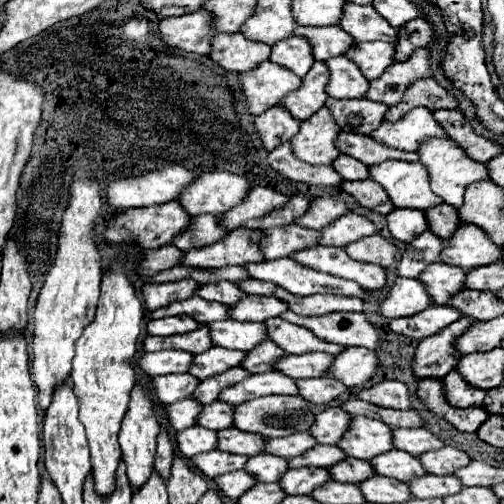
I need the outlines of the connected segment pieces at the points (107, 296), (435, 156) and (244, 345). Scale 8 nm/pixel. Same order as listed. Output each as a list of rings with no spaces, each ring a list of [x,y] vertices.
[[[116,263],[114,271],[102,279],[102,293],[96,309],[96,317],[90,327],[84,329],[76,341],[76,355],[72,361],[72,389],[78,397],[78,419],[86,427],[90,453],[92,453],[92,479],[98,497],[108,497],[116,489],[116,469],[122,459],[118,433],[124,413],[128,409],[130,391],[134,387],[132,357],[136,353],[136,339],[140,335],[140,321],[144,317],[144,305],[136,295],[124,269]]]
[[[430,137],[418,145],[416,153],[420,155],[420,163],[428,169],[430,189],[434,191],[434,195],[438,195],[444,203],[448,203],[452,207],[462,205],[462,193],[464,193],[466,185],[480,181],[480,179],[488,179],[484,163],[470,161],[470,157],[466,157],[466,153],[462,153],[462,149],[458,149],[458,145],[454,145],[450,139]]]
[[[212,321],[206,325],[210,331],[210,339],[216,347],[248,351],[248,343],[256,343],[268,339],[262,323],[238,323],[238,321]]]

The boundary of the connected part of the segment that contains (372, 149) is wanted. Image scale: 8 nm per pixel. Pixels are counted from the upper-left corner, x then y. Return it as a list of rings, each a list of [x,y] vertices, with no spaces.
[[[340,131],[338,139],[336,139],[340,151],[344,155],[350,155],[358,161],[362,161],[364,165],[376,165],[388,159],[398,159],[398,161],[418,161],[416,153],[406,153],[406,151],[398,151],[398,149],[390,149],[388,145],[382,145],[378,141],[374,141],[372,137],[366,135],[358,135],[358,133],[346,133]]]

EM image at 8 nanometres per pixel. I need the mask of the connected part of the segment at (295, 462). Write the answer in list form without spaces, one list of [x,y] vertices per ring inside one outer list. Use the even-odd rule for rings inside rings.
[[[314,445],[300,457],[288,459],[288,467],[291,469],[300,467],[328,468],[344,457],[346,455],[342,455],[342,451],[336,445]]]

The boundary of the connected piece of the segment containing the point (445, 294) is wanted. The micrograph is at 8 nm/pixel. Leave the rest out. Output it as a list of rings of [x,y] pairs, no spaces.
[[[432,263],[420,273],[418,281],[422,281],[436,305],[446,305],[446,301],[454,293],[458,293],[458,289],[462,289],[462,277],[466,277],[464,269],[458,269],[454,265]]]

